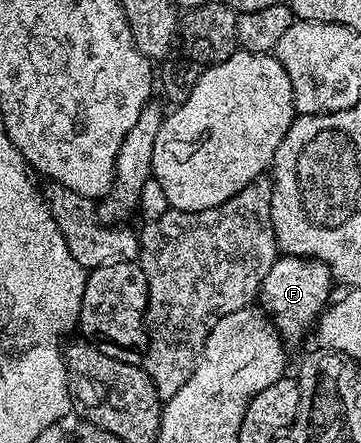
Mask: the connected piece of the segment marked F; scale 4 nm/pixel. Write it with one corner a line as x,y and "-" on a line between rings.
281,254
274,261
274,265
270,265
266,281
262,281
258,303
275,325
280,338
285,344
292,345
307,331
309,334
314,321
324,314
325,307
329,306
333,298
332,287
334,288
332,271
325,263
319,263
317,259
302,259
299,255

